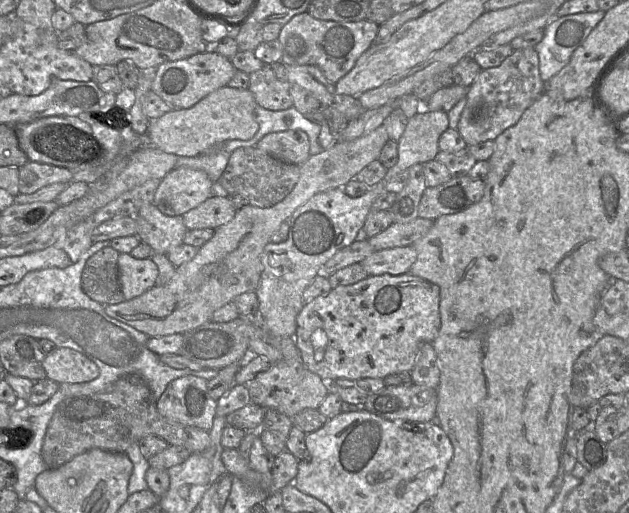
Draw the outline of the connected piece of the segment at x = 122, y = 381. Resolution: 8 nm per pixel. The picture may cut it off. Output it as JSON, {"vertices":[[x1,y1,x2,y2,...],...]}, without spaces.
{"vertices":[[131,373,118,379,106,391,70,397,60,403,48,424,42,458,49,469,55,469,94,448,124,453,130,445,139,444,149,435,162,438,168,445,184,447,191,454,204,451,210,444,209,431,163,417,146,379,139,373]]}

